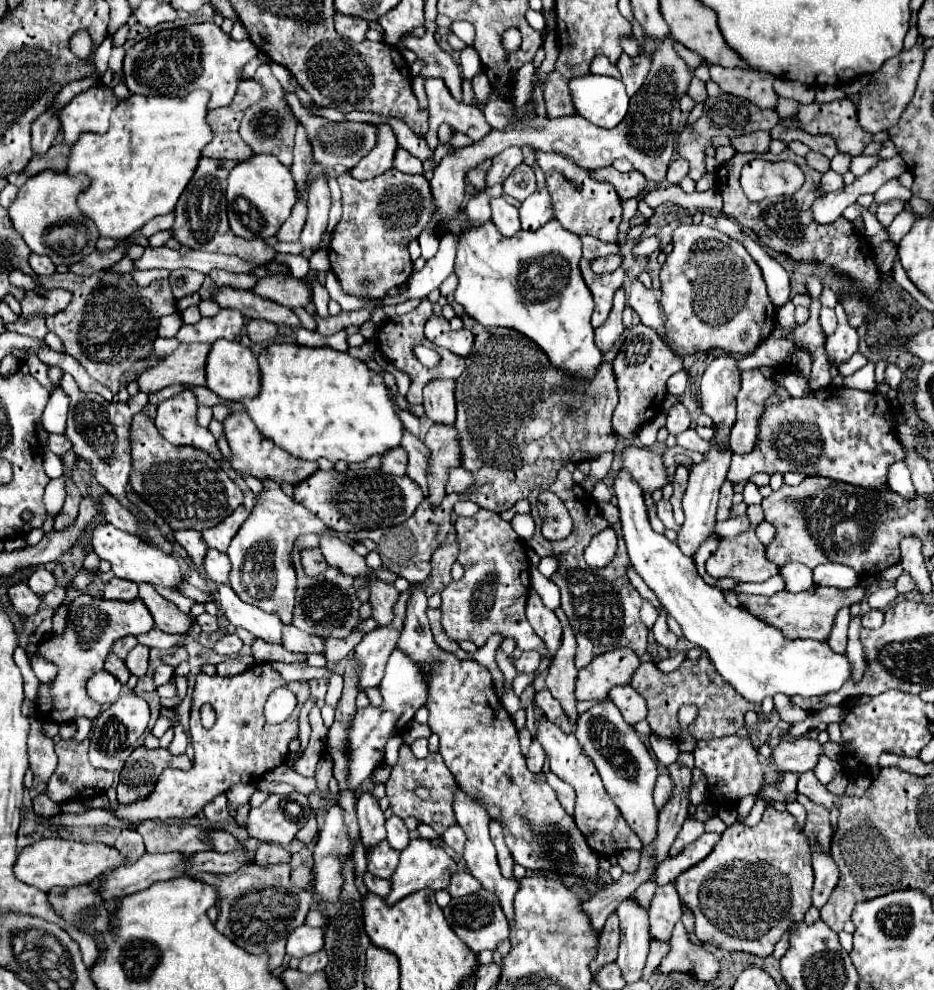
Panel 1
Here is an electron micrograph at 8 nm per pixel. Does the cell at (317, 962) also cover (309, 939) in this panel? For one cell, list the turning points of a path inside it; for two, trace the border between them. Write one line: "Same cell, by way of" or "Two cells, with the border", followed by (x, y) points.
Two cells, with the border (301, 960), (304, 957), (307, 957), (308, 955), (313, 955), (314, 953), (321, 951), (324, 948)

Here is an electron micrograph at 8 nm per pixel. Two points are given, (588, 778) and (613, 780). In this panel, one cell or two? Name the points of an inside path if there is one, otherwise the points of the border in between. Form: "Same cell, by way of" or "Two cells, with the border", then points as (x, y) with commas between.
Two cells, with the border (578, 740), (583, 754), (588, 755), (591, 762), (594, 762), (610, 799), (620, 810), (624, 819)

